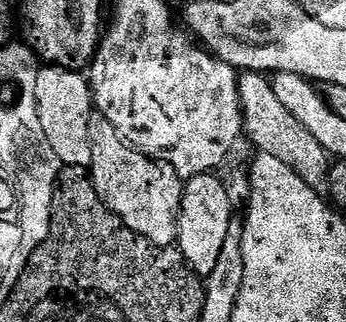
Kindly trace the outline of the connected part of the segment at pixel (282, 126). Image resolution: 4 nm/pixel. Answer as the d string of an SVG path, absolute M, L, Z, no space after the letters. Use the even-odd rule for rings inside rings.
M247 71L238 80L240 101L242 102L242 122L244 135L259 148L259 152L268 153L283 161L290 169L302 177L318 194L324 195L330 189L330 156L304 125L284 109L280 97L276 97L273 82L265 74Z

